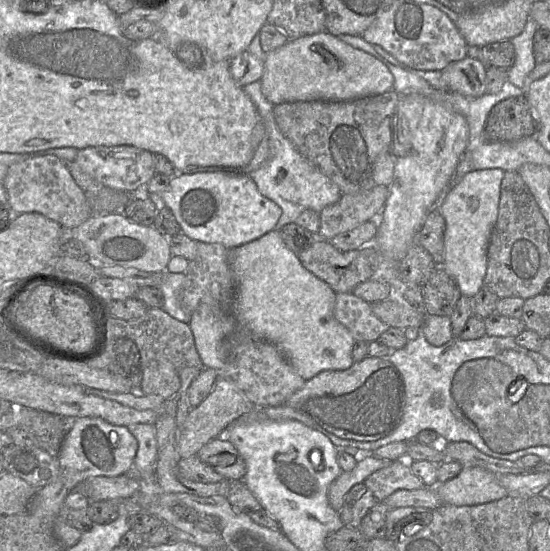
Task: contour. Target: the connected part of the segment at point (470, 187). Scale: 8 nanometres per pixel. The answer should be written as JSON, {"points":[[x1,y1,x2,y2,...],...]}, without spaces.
{"points":[[497,168,472,170,451,187,439,207,446,229,442,267,457,283,463,296,473,298,482,287,487,270,487,251,497,221,500,186,505,171]]}

